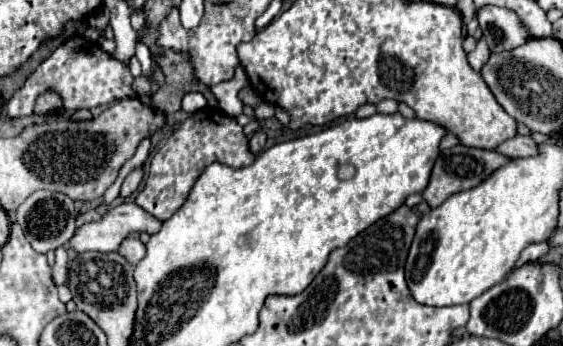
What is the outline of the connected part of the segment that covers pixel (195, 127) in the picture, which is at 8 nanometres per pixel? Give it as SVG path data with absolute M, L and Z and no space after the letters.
M203 108L189 114L189 118L169 136L167 144L153 156L145 188L135 196L135 204L161 222L169 220L185 202L203 168L215 160L233 168L243 168L253 164L255 154L249 150L243 126L235 118L223 114L221 110Z

